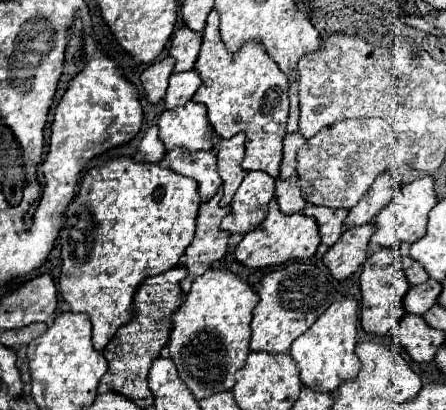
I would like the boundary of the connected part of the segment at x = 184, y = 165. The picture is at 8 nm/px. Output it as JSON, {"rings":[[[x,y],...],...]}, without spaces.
{"rings":[[[214,147],[208,151],[200,151],[200,153],[188,153],[188,149],[172,149],[172,153],[164,155],[164,165],[174,169],[180,175],[196,179],[202,201],[208,201],[216,193],[218,185],[222,183],[216,171]]]}

